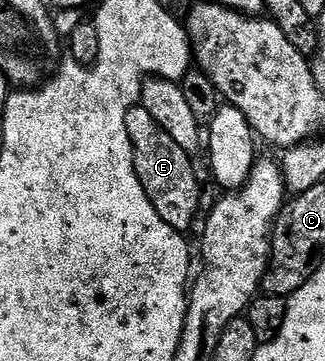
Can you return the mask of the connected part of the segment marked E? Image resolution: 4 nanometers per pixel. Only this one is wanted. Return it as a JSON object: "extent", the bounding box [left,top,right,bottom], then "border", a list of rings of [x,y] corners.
{"extent":[127,106,201,233],"border":[[[143,106],[132,107],[127,113],[127,133],[133,146],[133,160],[139,181],[151,201],[155,211],[171,229],[185,233],[197,219],[197,210],[201,207],[201,183],[197,180],[197,171],[193,168],[190,152],[179,149],[175,141],[171,141],[171,133],[167,133],[147,113]]]}

